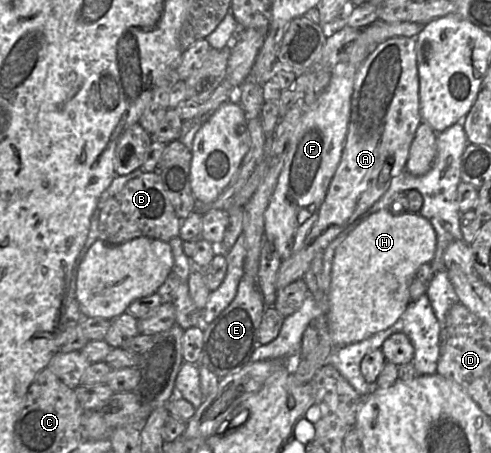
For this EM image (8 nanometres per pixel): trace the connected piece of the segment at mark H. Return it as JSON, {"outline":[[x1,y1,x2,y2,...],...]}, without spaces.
{"outline":[[382,209,367,217,349,232,337,247,331,270,329,310,326,314,330,336,335,347,360,342,397,322,410,303,409,287,418,268,431,263,437,245,436,232,428,219,406,211,393,214]]}

